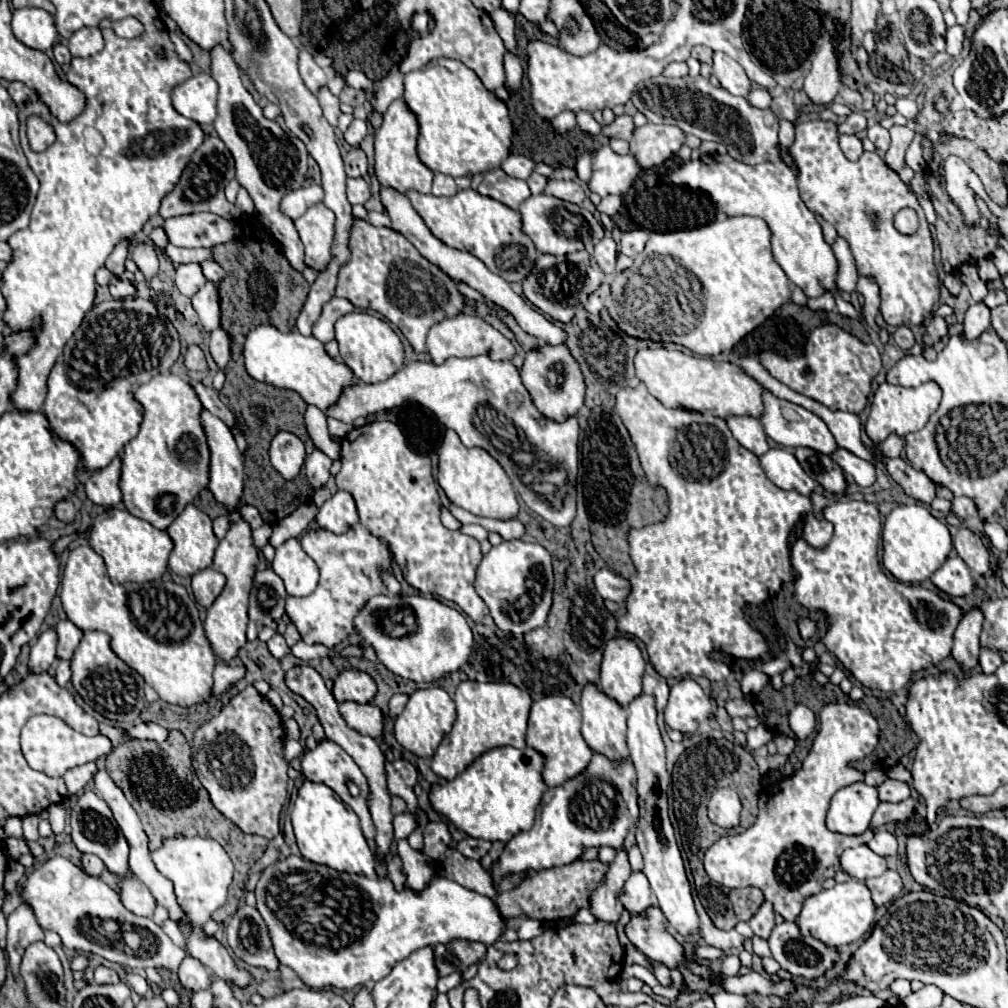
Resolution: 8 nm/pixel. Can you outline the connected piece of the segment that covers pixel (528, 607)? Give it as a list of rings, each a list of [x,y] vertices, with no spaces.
[[[512,540],[494,546],[480,562],[476,572],[476,592],[490,608],[490,616],[504,632],[524,634],[538,626],[544,626],[548,610],[552,606],[552,560],[540,544]]]

